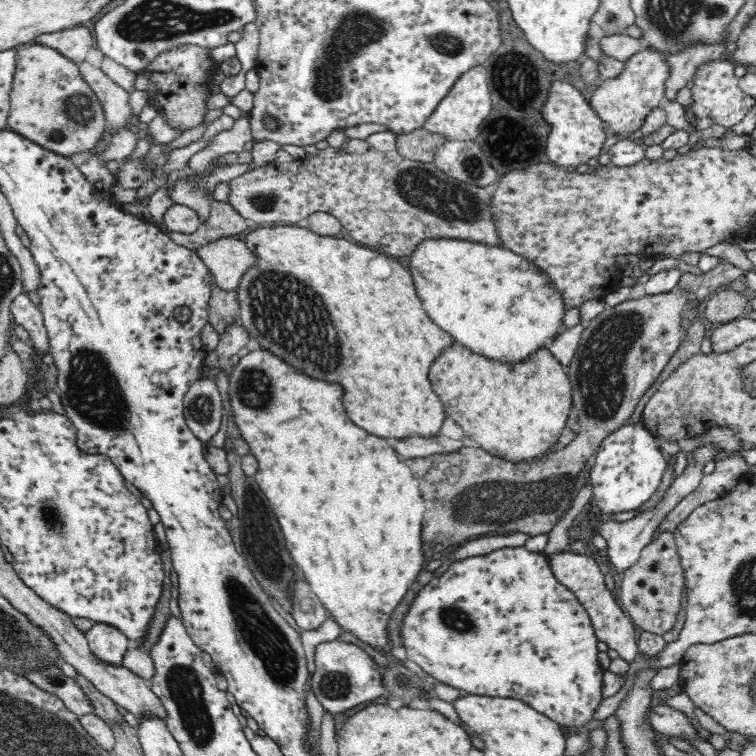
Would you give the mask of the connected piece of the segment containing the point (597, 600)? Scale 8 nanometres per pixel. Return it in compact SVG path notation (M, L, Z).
M566 551L546 556L548 563L550 563L552 575L558 579L560 584L574 593L580 604L586 609L598 640L606 642L608 648L616 651L618 656L627 661L628 664L632 662L639 654L639 648L636 645L636 632L639 629L624 616L622 608L616 603L616 598L614 599L615 596L606 588L604 575L599 570L598 562L589 556L572 554Z

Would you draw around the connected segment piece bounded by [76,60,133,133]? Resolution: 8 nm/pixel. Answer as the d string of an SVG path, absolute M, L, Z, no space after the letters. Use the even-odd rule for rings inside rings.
M85 60L76 62L76 65L84 81L90 85L94 94L100 99L110 130L116 133L116 130L120 128L128 128L133 115L128 105L129 92L108 78L100 67Z

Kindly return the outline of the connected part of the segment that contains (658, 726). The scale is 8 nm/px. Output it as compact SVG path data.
M666 704L654 706L647 713L649 724L659 735L679 736L683 740L698 739L698 734L690 726L686 717L682 712L674 710Z

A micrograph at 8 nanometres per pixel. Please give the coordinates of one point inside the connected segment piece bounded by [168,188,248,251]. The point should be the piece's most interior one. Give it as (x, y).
(225, 221)

